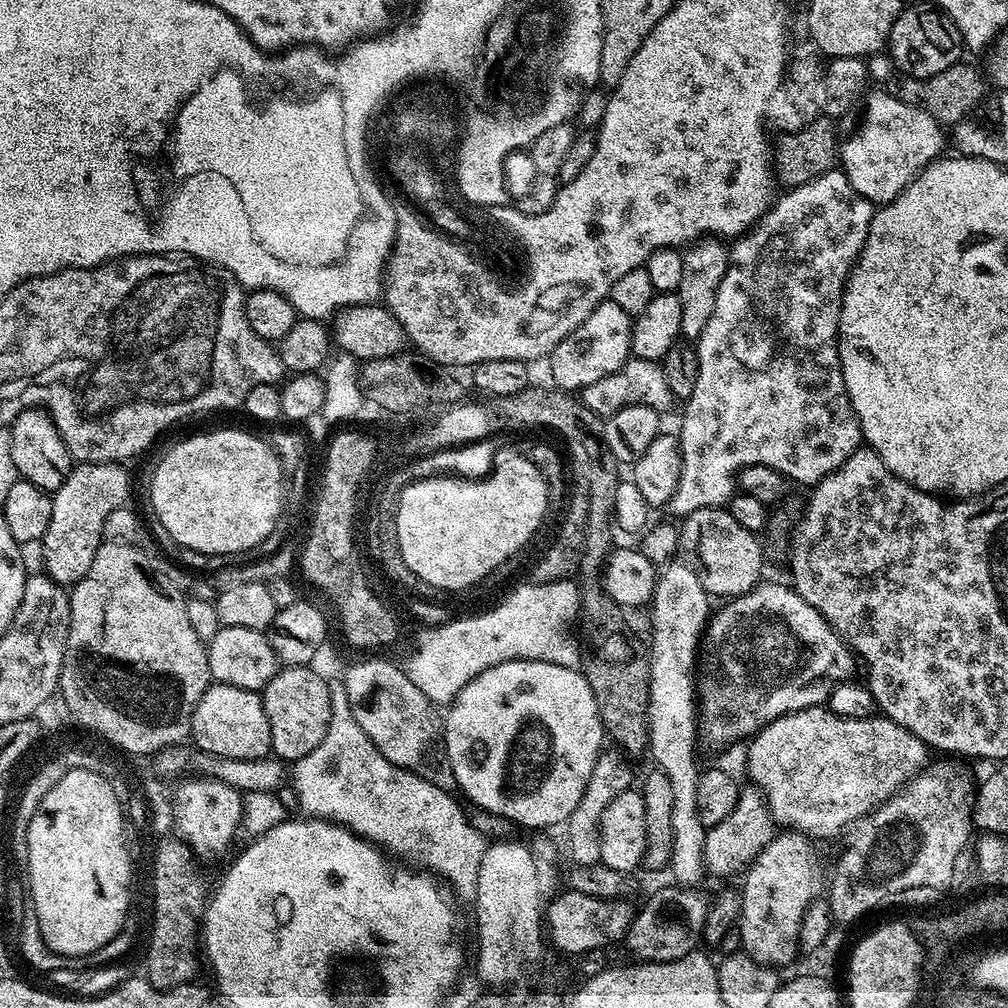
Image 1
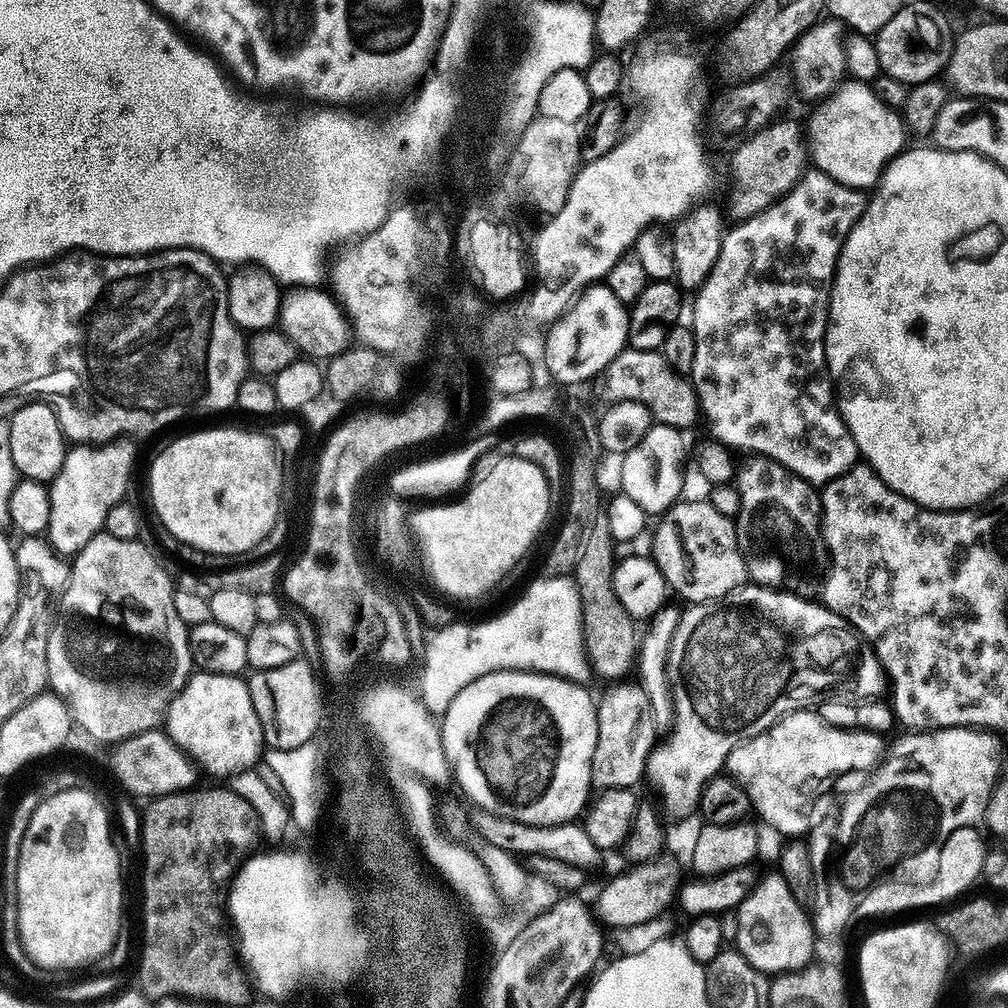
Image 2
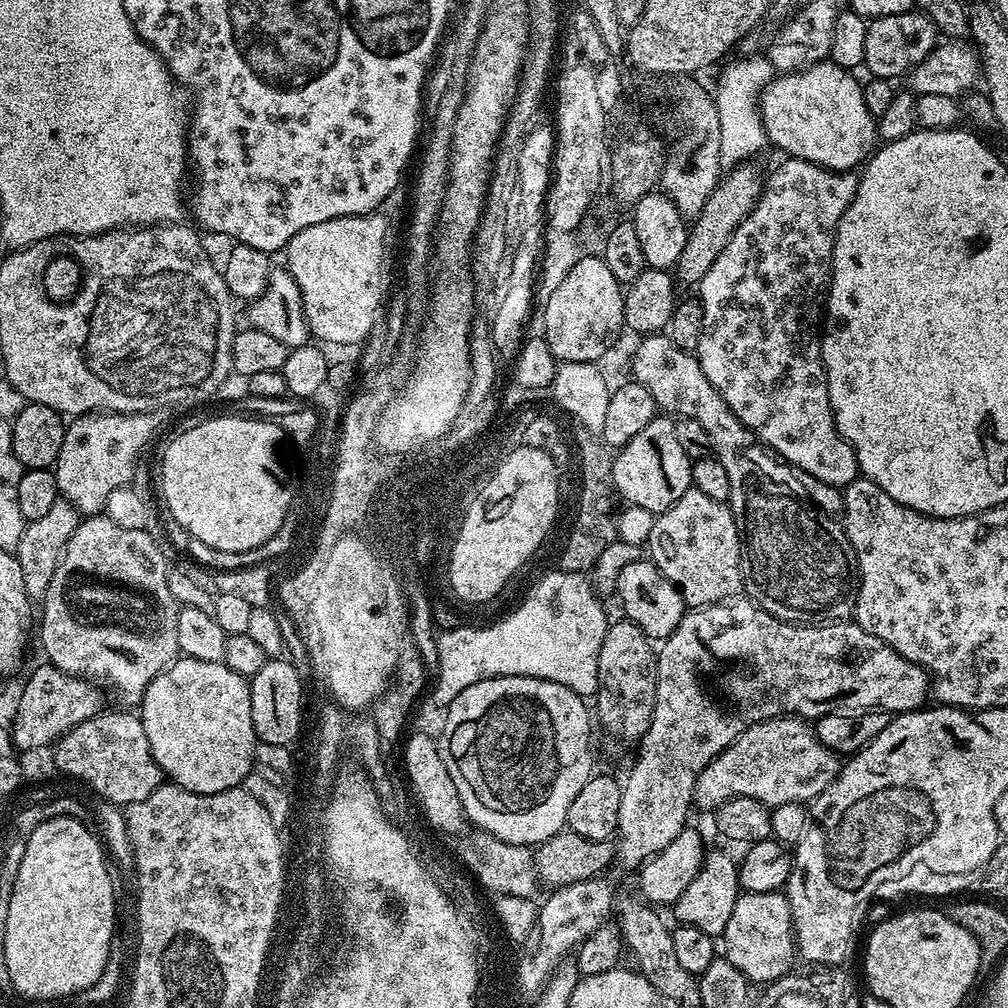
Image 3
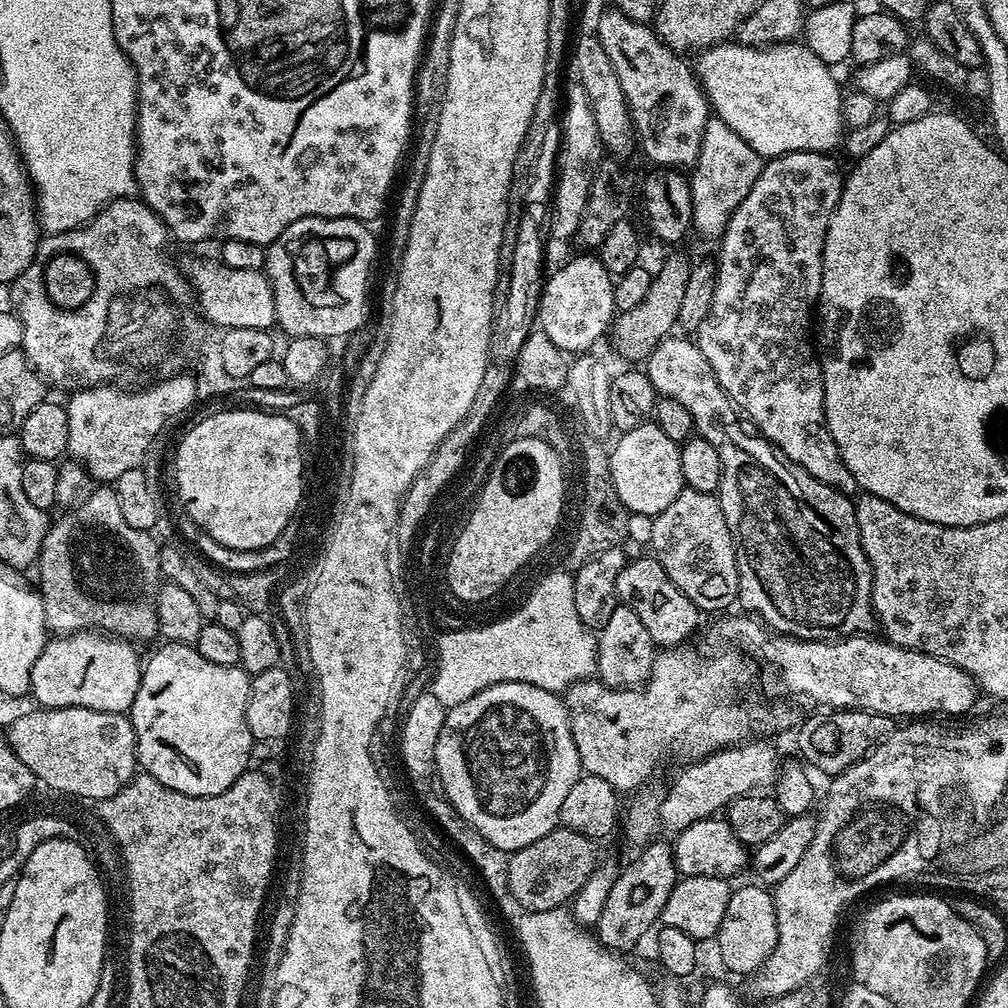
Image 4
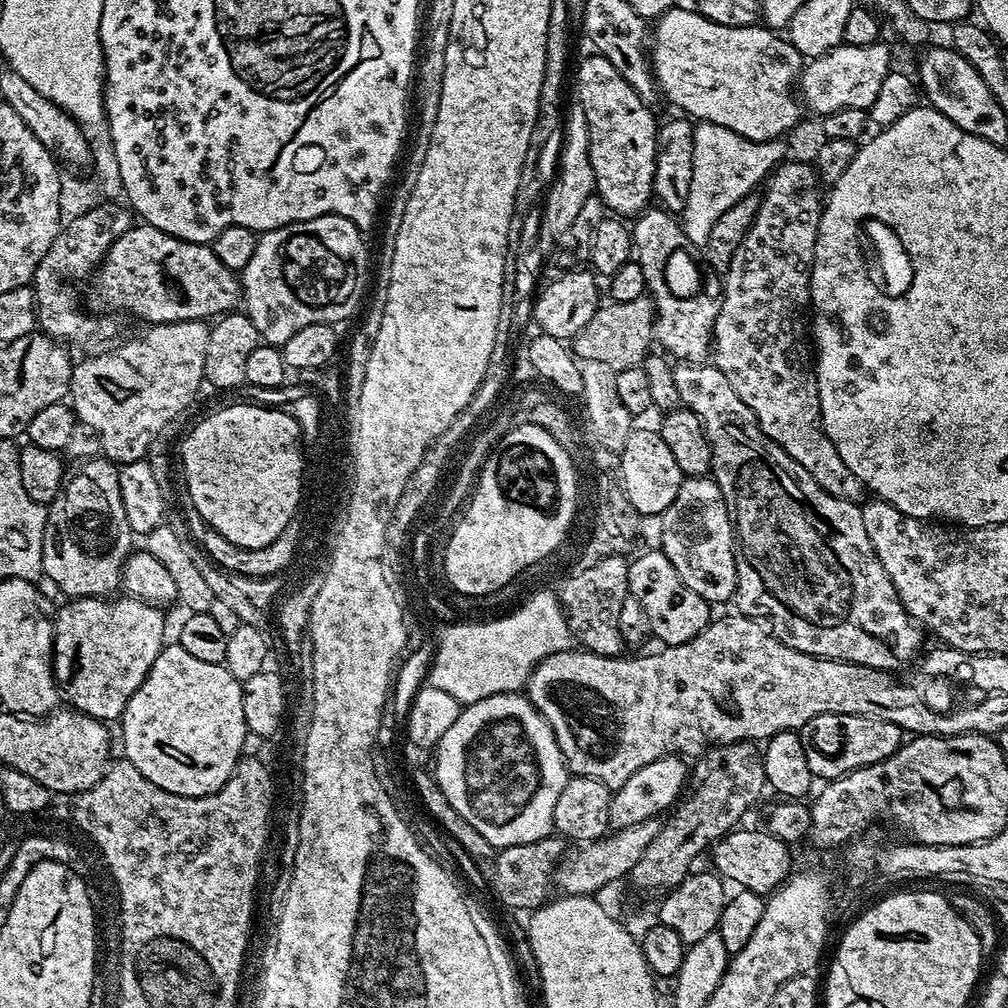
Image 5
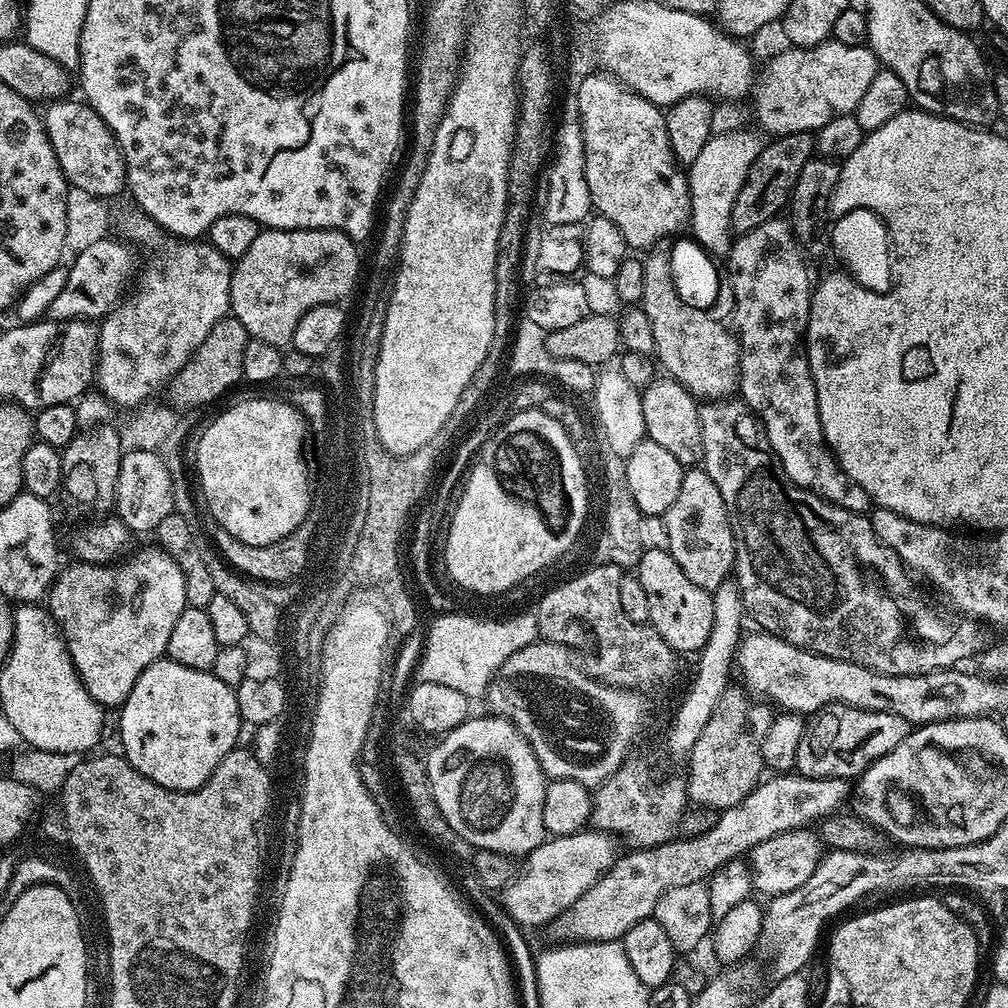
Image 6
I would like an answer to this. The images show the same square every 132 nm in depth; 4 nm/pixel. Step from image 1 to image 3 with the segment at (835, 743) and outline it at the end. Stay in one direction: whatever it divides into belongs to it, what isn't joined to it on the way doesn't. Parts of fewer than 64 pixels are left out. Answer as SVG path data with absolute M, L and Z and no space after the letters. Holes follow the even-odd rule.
M781 714L775 720L763 720L748 728L731 744L717 754L696 776L697 805L715 810L735 796L754 798L769 806L812 802L831 780L835 780L842 767L842 760L835 752L829 752L825 744L816 736L813 725L791 714Z

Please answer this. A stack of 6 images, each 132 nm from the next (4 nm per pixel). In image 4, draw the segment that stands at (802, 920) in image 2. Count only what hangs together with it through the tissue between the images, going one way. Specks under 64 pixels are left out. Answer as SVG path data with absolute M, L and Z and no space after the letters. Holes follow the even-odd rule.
M751 883L733 891L730 906L726 906L726 918L722 918L722 926L714 937L721 962L732 972L748 972L747 974L755 973L764 963L764 959L774 950L778 938L778 918L773 893L759 883Z

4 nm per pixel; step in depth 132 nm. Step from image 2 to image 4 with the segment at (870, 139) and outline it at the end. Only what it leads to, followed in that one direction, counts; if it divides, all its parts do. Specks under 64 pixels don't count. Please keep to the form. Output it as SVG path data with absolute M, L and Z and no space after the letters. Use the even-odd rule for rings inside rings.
M721 42L713 44L710 48L703 49L697 56L700 57L697 58L696 64L694 60L694 72L698 77L698 83L704 95L708 98L708 103L715 119L726 122L726 126L730 126L730 130L734 130L734 134L738 134L738 138L746 141L760 157L785 156L787 152L827 152L832 154L841 147L846 131L842 107L842 91L840 92L835 78L832 77L833 69L824 64L822 58L818 58L818 54L814 54L814 50L810 50L807 44L803 42L787 42L775 43L768 47L752 47L739 42Z

